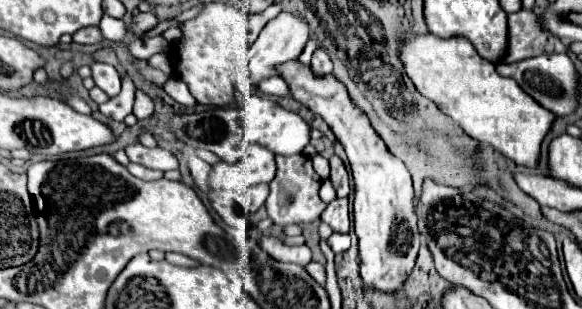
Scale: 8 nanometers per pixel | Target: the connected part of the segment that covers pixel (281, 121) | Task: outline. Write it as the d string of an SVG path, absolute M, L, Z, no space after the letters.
M253 94L245 100L241 108L241 136L247 142L261 144L275 154L301 154L303 148L309 144L309 124L299 114L289 112L275 102Z

